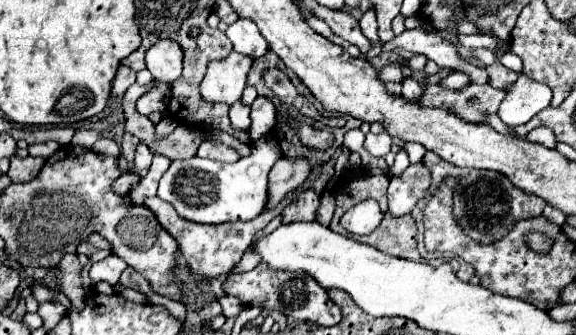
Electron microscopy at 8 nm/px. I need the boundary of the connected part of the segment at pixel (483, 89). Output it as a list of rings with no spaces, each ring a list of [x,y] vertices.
[[[432,84],[422,96],[420,106],[444,108],[458,118],[474,124],[486,124],[490,114],[498,112],[500,100],[504,100],[504,90],[496,90],[490,84],[468,84],[460,90],[450,90],[440,84]]]

